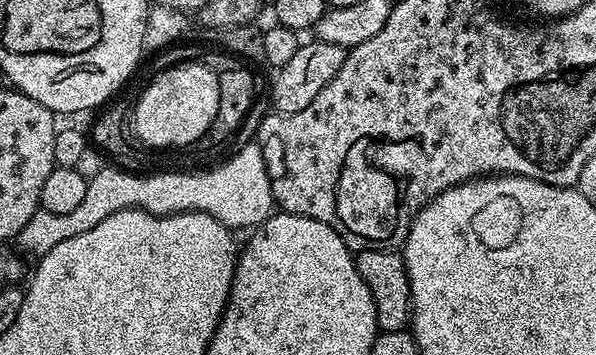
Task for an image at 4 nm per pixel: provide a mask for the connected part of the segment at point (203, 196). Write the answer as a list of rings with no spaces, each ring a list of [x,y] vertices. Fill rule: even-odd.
[[[248,141],[248,144],[237,155],[230,156],[225,163],[220,163],[217,167],[210,168],[209,171],[160,171],[157,175],[135,175],[132,169],[125,169],[120,165],[112,166],[116,167],[104,167],[101,171],[90,175],[86,185],[86,198],[72,212],[50,213],[36,210],[34,217],[30,217],[30,221],[26,221],[26,225],[20,230],[18,244],[20,243],[21,249],[33,257],[45,255],[50,253],[50,249],[54,249],[54,245],[59,245],[61,241],[70,241],[70,237],[78,237],[78,233],[86,233],[94,229],[94,225],[106,221],[110,213],[124,211],[127,207],[135,207],[137,211],[145,211],[151,215],[177,215],[187,211],[201,211],[230,229],[237,229],[236,227],[255,229],[261,223],[265,223],[274,211],[270,177],[266,173],[262,153],[252,141]]]

